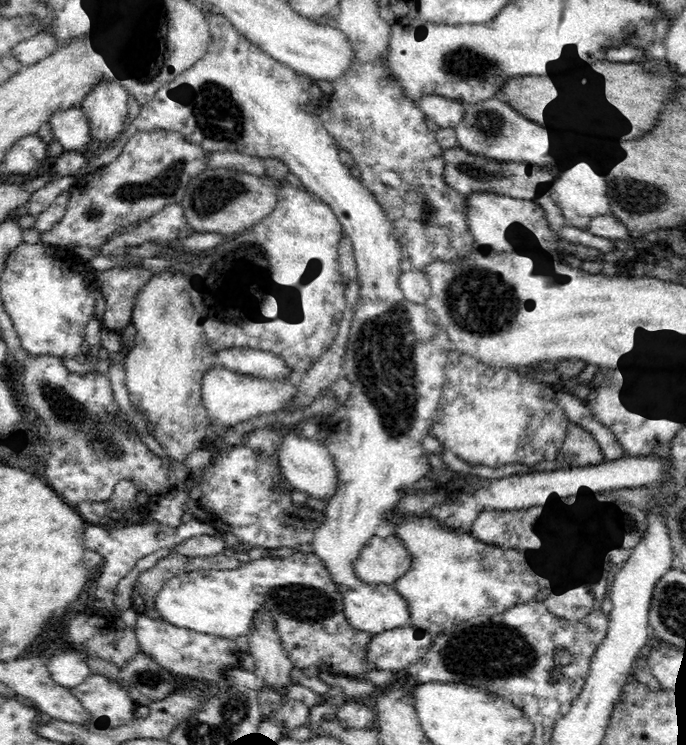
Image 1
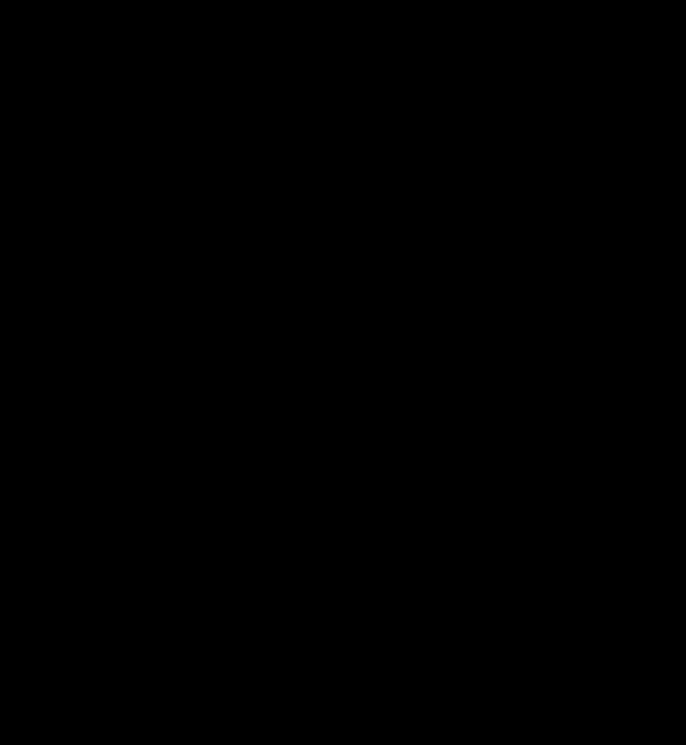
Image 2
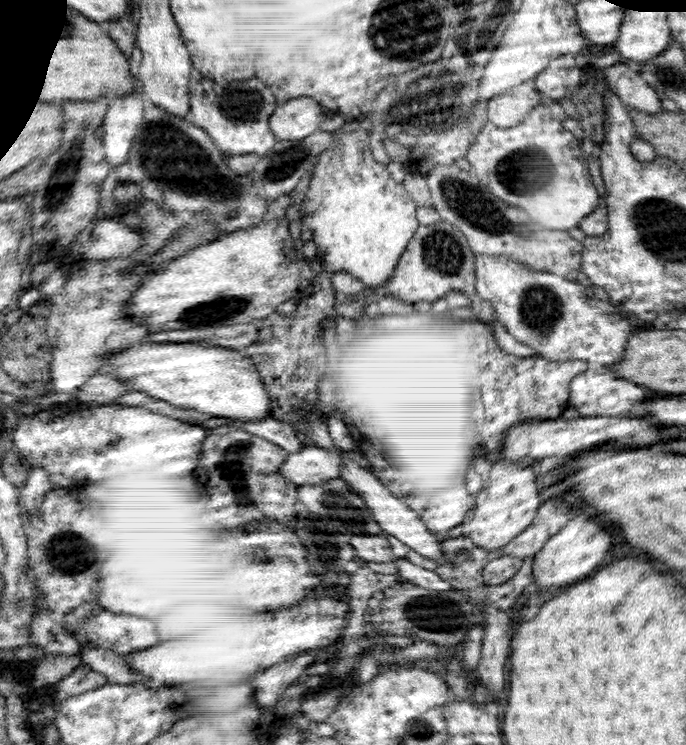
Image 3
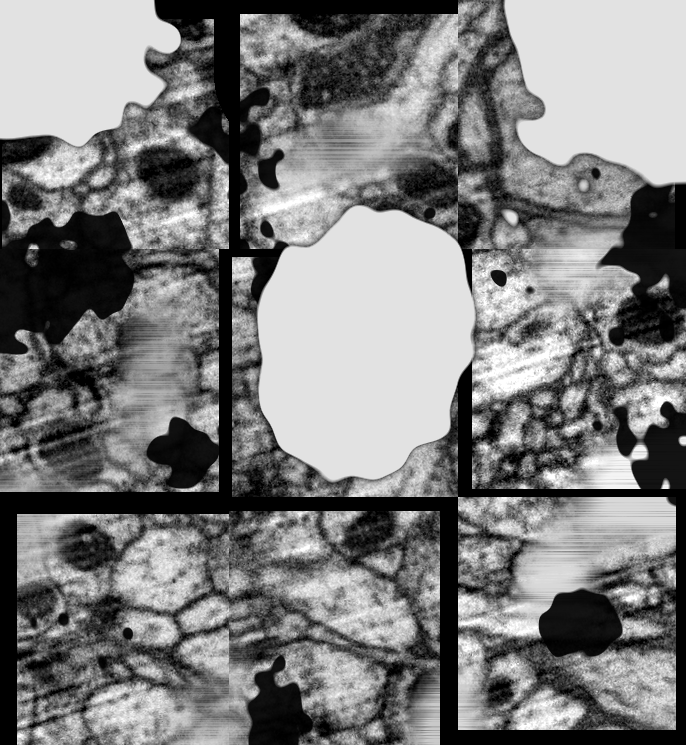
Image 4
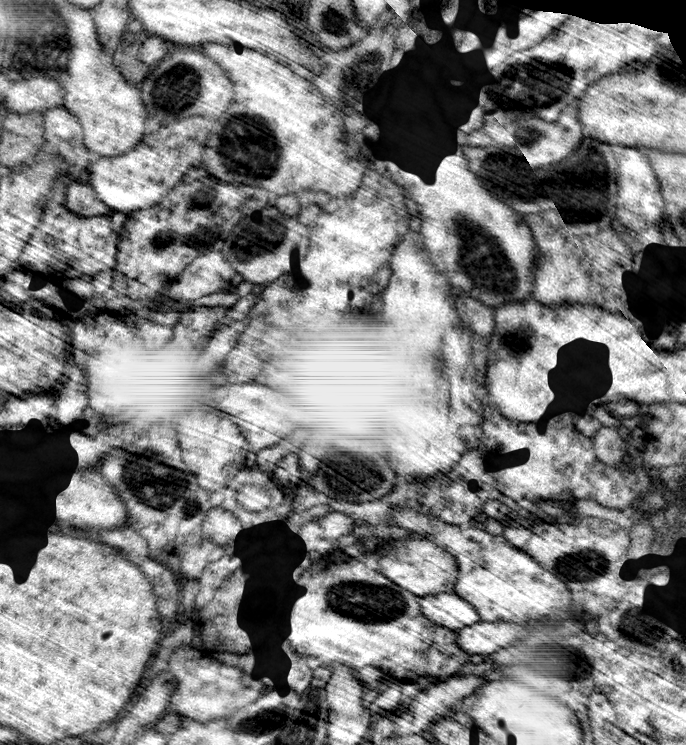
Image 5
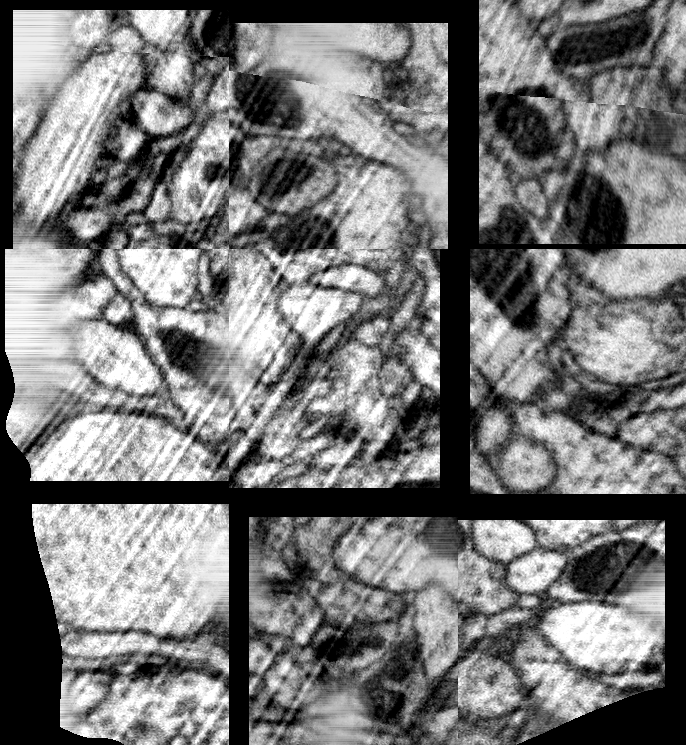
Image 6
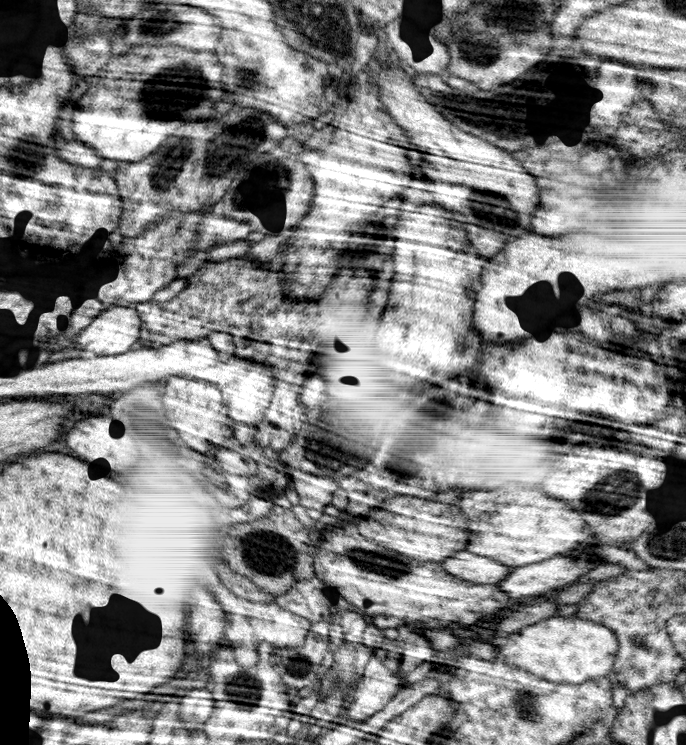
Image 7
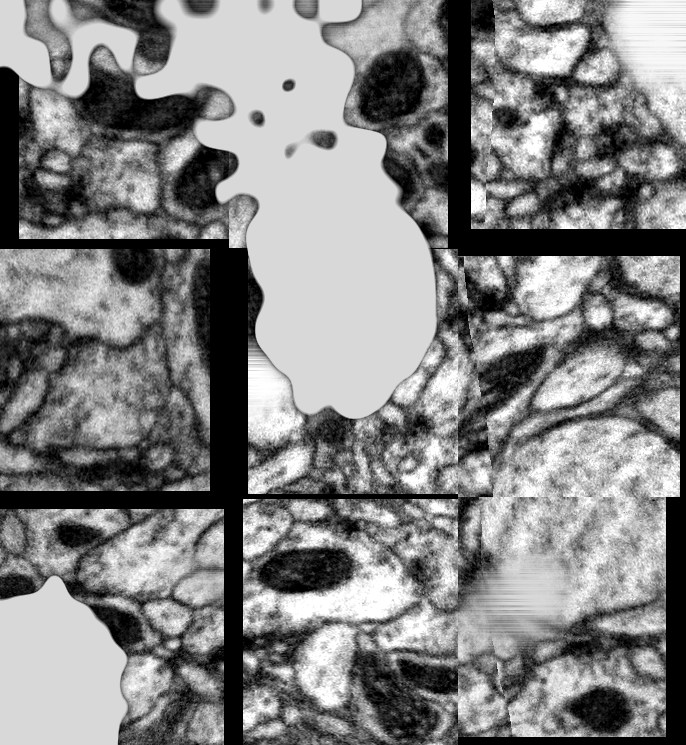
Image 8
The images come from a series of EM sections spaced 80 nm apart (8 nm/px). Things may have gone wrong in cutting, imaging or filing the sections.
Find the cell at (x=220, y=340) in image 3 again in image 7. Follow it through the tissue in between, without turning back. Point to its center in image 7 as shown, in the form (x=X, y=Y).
(x=487, y=244)

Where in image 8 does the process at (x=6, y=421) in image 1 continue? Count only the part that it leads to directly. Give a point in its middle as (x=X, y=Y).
(x=594, y=368)

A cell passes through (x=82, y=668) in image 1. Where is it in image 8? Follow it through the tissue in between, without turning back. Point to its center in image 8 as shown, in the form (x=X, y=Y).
(x=503, y=642)

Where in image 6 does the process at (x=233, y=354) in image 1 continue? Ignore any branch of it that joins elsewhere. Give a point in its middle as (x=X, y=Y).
(x=350, y=277)

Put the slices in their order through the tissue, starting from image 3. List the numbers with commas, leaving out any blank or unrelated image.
3, 4, 7, 5, 8, 6, 1

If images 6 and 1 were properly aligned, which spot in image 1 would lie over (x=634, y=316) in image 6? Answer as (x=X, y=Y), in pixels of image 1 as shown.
(x=505, y=394)

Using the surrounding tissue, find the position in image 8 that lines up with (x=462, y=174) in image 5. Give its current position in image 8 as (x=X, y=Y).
(x=217, y=107)

